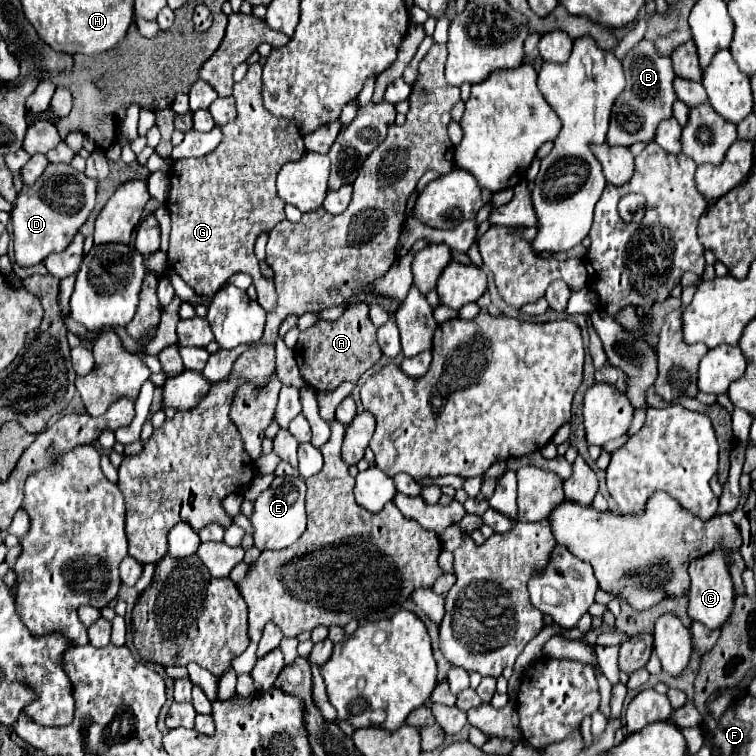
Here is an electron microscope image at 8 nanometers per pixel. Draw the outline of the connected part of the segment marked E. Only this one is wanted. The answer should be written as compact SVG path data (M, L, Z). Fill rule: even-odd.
M276 476L274 482L254 500L250 524L254 528L254 546L258 550L282 550L294 544L306 530L306 482L302 476Z

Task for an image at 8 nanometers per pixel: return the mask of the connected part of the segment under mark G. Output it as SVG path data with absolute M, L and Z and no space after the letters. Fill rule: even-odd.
M252 64L242 82L234 84L234 98L238 106L238 118L224 126L224 138L216 150L202 158L182 158L176 160L170 170L170 192L168 192L168 208L172 220L168 262L170 266L186 280L196 294L212 296L218 288L222 288L228 278L236 272L246 272L254 278L254 288L258 292L258 304L270 312L276 308L278 294L274 282L268 282L260 272L260 262L254 254L256 238L262 232L270 232L278 222L286 218L284 200L276 192L276 174L278 170L292 160L298 160L300 154L306 152L304 136L296 122L290 118L278 118L270 114L262 104L262 66Z

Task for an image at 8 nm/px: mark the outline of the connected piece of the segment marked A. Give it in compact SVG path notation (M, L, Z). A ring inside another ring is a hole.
M352 302L346 312L334 322L318 322L312 328L300 332L294 348L296 360L306 382L316 390L334 390L342 382L358 382L358 378L378 362L382 356L376 342L376 326L368 316L368 304Z

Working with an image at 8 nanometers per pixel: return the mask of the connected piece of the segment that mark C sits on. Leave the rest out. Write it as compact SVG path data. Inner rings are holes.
M716 546L710 554L692 560L690 578L692 578L692 586L688 592L690 618L702 622L708 628L720 628L722 622L726 622L726 618L730 618L730 614L734 610L734 598L736 598L734 582L732 582L732 576L728 572L728 562L724 556L724 548Z

